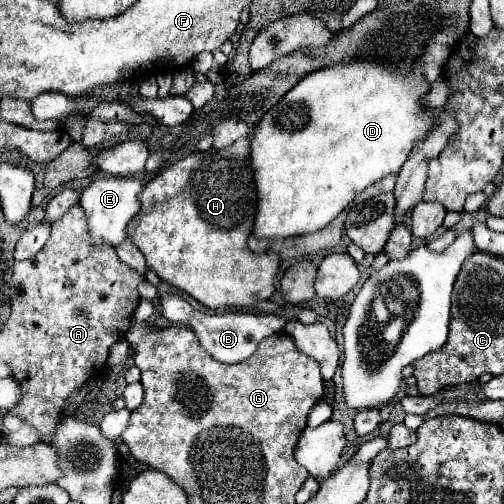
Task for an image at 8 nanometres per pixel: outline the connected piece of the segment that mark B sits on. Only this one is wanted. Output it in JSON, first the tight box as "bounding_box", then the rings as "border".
{"bounding_box":[139,280,287,364],"border":[[[143,280],[139,286],[139,296],[145,300],[157,300],[161,314],[177,324],[187,324],[191,326],[191,330],[195,332],[199,344],[219,362],[227,362],[227,364],[235,364],[235,362],[243,362],[247,360],[259,346],[259,342],[263,338],[267,338],[269,334],[275,332],[283,332],[283,324],[287,322],[285,318],[277,316],[277,314],[253,314],[253,312],[223,312],[223,314],[205,314],[205,312],[197,312],[189,306],[189,302],[185,302],[181,296],[169,294],[169,296],[159,296],[157,288],[151,286],[147,280]]]}

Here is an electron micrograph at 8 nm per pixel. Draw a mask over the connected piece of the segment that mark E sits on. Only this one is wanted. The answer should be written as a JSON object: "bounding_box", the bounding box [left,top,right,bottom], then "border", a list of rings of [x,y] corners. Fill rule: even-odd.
{"bounding_box":[81,176,143,246],"border":[[[105,176],[99,180],[93,180],[81,194],[81,206],[87,214],[89,222],[89,234],[93,244],[109,244],[119,246],[125,240],[125,228],[127,222],[139,212],[139,198],[137,194],[143,190],[143,182],[137,178],[115,178]]]}

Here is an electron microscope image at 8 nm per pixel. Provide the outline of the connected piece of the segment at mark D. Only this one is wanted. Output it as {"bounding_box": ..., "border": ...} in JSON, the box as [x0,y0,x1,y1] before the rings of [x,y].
{"bounding_box":[249,60,435,240],"border":[[[365,60],[337,64],[307,74],[271,110],[263,114],[251,132],[249,162],[257,188],[257,214],[253,236],[261,240],[289,238],[323,230],[367,186],[387,174],[399,172],[413,142],[427,134],[435,118],[423,112],[421,98],[429,86],[421,72],[367,64]]]}

